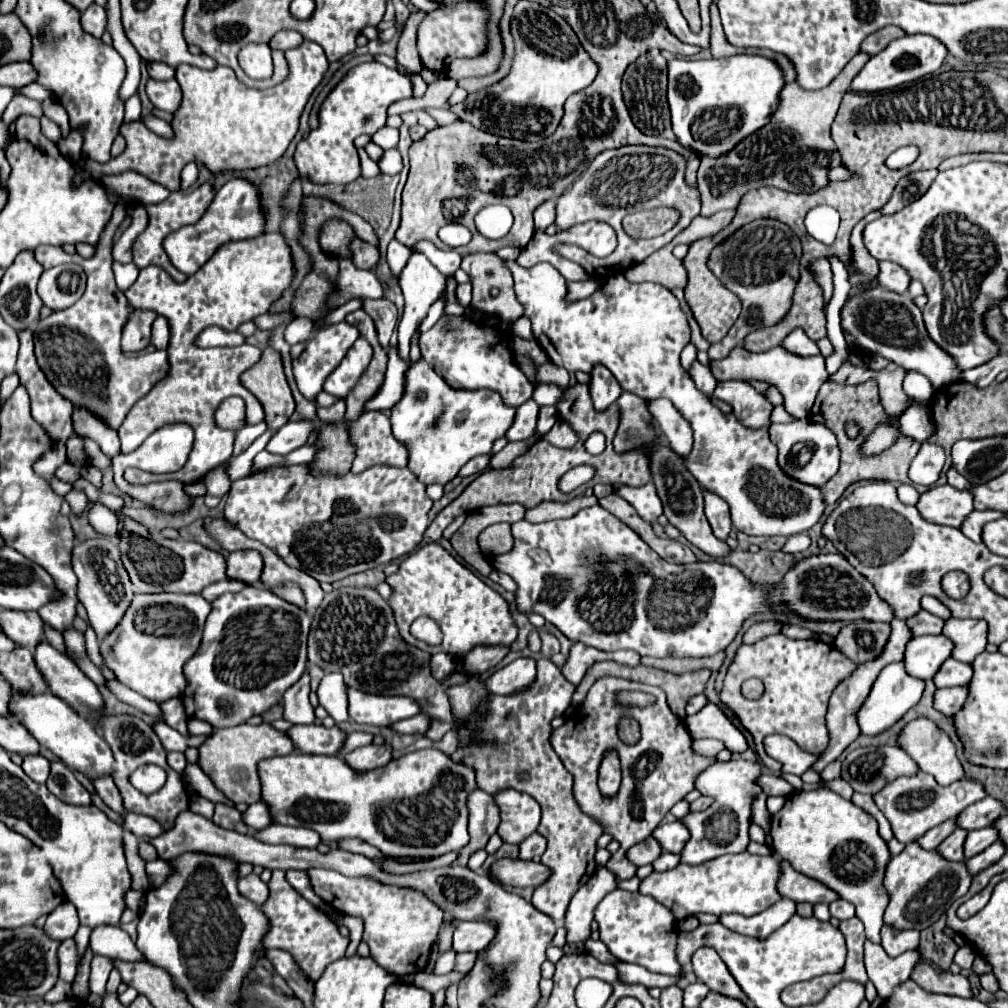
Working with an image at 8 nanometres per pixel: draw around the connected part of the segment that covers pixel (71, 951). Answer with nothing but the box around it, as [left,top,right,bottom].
[58,938,78,982]

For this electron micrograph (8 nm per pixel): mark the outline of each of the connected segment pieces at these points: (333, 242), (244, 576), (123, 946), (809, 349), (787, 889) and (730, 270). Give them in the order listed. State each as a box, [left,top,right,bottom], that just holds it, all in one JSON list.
[[320,220,354,256],[228,550,262,584],[90,926,144,962],[782,330,820,356],[776,860,840,904],[708,220,800,360]]

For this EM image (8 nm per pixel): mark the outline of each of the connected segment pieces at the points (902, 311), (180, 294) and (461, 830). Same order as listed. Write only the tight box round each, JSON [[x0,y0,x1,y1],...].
[[842,286,962,388],[118,232,296,484],[258,748,476,856]]

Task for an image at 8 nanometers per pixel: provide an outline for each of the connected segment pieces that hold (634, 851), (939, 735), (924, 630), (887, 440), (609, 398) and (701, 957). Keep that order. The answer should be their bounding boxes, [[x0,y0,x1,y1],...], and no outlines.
[[628,838,662,866],[898,718,964,786],[906,610,944,636],[862,424,898,456],[590,368,622,412],[692,946,746,1000]]

